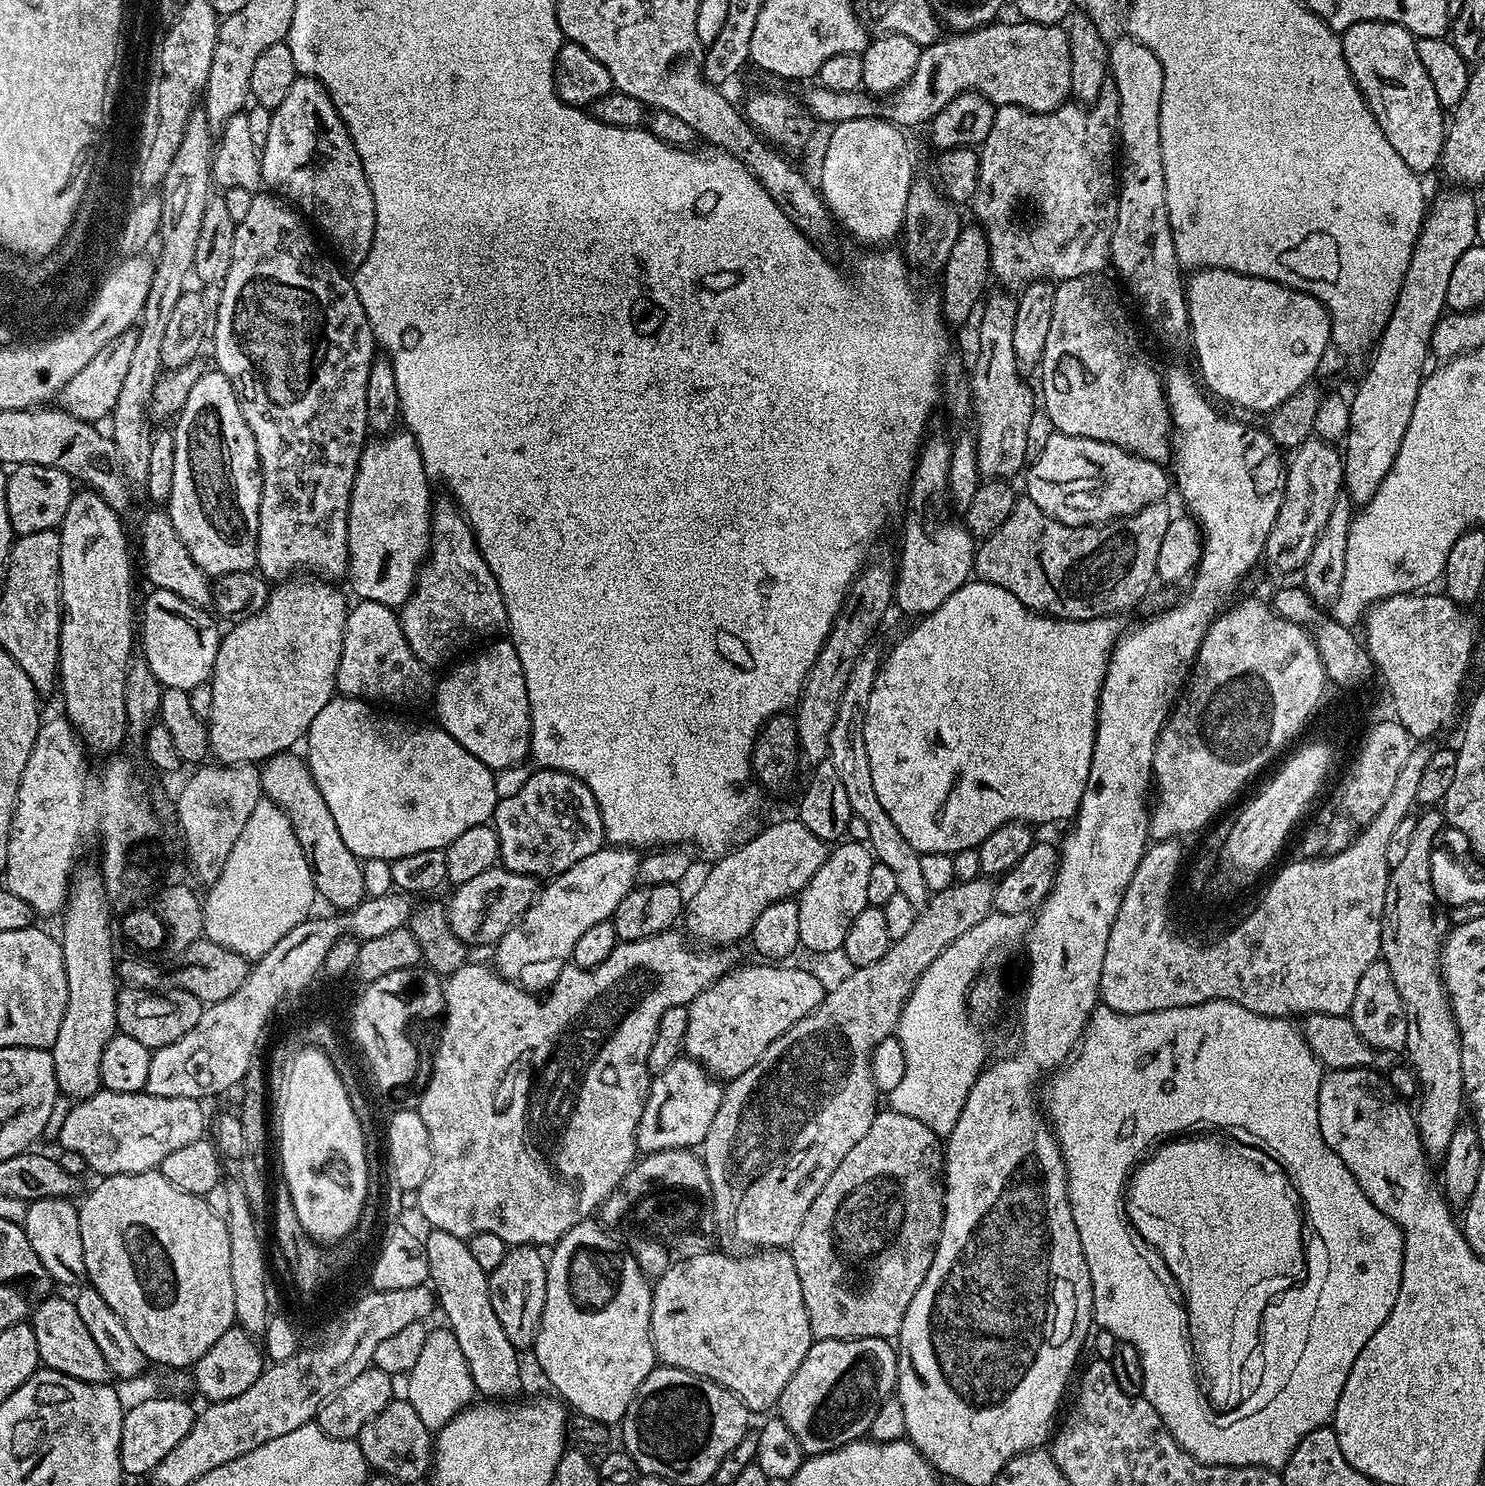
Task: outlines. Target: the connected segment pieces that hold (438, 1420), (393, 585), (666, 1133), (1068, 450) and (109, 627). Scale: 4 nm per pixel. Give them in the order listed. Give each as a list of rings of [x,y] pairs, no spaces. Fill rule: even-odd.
[[[447,1326],[432,1328],[426,1338],[426,1346],[422,1346],[422,1355],[414,1362],[412,1369],[406,1373],[406,1381],[416,1388],[414,1403],[418,1414],[430,1418],[433,1429],[440,1429],[450,1422],[462,1409],[473,1403],[476,1387],[470,1374],[470,1366],[458,1346],[458,1338],[454,1338],[452,1329]]]
[[[393,430],[377,435],[365,443],[354,486],[348,503],[348,571],[352,588],[360,600],[384,604],[393,610],[408,601],[416,586],[417,575],[428,555],[432,535],[432,510],[434,495],[428,489],[430,477],[424,473],[424,459],[411,432]]]
[[[681,1058],[670,1062],[662,1074],[652,1076],[648,1085],[648,1097],[642,1110],[642,1118],[636,1127],[636,1147],[641,1153],[661,1152],[667,1148],[692,1148],[700,1146],[710,1129],[710,1122],[722,1103],[724,1089],[719,1079],[713,1078],[702,1065],[694,1060]]]
[[[1058,431],[1050,438],[1050,442],[1046,442],[1042,454],[1038,454],[1038,458],[1027,465],[1027,472],[1026,495],[1035,502],[1038,510],[1066,526],[1075,528],[1084,528],[1087,524],[1106,524],[1120,516],[1132,516],[1146,506],[1164,500],[1168,488],[1170,492],[1170,476],[1163,463],[1136,456],[1110,442],[1078,438]]]
[[[84,490],[88,492],[80,492],[77,491],[75,495],[73,495],[72,501],[70,502],[70,506],[66,510],[66,514],[64,515],[64,521],[61,522],[59,526],[60,533],[60,606],[62,609],[62,615],[60,618],[60,667],[58,669],[58,688],[62,693],[64,691],[64,709],[62,709],[63,715],[68,719],[69,722],[72,723],[72,727],[76,729],[76,735],[80,737],[85,749],[91,750],[93,753],[96,752],[108,752],[104,754],[112,754],[116,747],[119,746],[120,743],[125,743],[127,734],[128,734],[128,719],[126,718],[126,694],[124,693],[124,683],[126,682],[126,674],[128,673],[128,666],[130,661],[133,659],[134,653],[132,653],[132,644],[134,648],[134,624],[132,628],[132,564],[134,568],[134,560],[128,557],[128,540],[124,537],[124,528],[120,525],[120,520],[122,520],[121,513],[116,512],[105,502],[104,497],[100,495],[99,492],[95,490]]]

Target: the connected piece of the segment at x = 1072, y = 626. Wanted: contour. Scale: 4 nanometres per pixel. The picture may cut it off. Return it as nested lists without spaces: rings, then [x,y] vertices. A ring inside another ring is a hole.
[[[976,578],[962,585],[958,590],[954,590],[954,594],[950,594],[950,598],[946,598],[946,602],[942,602],[942,606],[938,606],[938,610],[928,613],[917,623],[920,624],[917,628],[910,629],[893,646],[892,653],[885,660],[883,657],[876,678],[872,682],[870,698],[864,711],[866,758],[870,758],[870,775],[874,777],[874,794],[878,794],[878,802],[882,802],[882,810],[886,810],[886,814],[890,814],[890,819],[894,821],[894,826],[898,826],[902,838],[906,838],[906,842],[910,842],[910,846],[914,846],[916,852],[946,855],[967,848],[977,849],[987,836],[994,834],[994,830],[998,830],[998,826],[1009,824],[1012,820],[1019,820],[1029,826],[1037,826],[1036,824],[1056,824],[1059,820],[1068,822],[1075,817],[1082,802],[1082,794],[1086,790],[1086,778],[1090,778],[1090,758],[1094,754],[1094,742],[1096,741],[1096,711],[1100,705],[1100,691],[1106,678],[1108,662],[1112,658],[1112,649],[1116,647],[1116,641],[1122,635],[1122,627],[1120,628],[1118,621],[1116,616],[1103,616],[1093,620],[1057,620],[1055,616],[1031,612],[1025,604],[1018,602],[1018,598],[1014,598],[1014,594],[1010,594],[1010,590],[1002,590],[1002,586],[987,584],[984,580]]]

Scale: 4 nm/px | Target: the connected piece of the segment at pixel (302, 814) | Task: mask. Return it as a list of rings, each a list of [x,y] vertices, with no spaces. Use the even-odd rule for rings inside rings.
[[[291,751],[279,752],[277,756],[263,761],[260,768],[260,791],[280,807],[286,818],[290,818],[298,846],[302,846],[312,868],[312,880],[316,883],[319,899],[336,908],[354,910],[366,899],[362,861],[354,855],[350,846],[346,846],[346,842],[342,842],[342,834],[330,814],[330,806],[326,806],[326,798],[322,798],[307,763],[301,757],[299,760],[292,755],[296,754]]]

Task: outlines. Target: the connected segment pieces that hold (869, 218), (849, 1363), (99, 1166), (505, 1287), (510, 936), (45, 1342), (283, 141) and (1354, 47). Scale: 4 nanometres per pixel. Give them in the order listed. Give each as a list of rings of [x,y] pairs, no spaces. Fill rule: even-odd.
[[[879,116],[854,118],[835,125],[828,136],[828,145],[824,148],[824,157],[820,160],[820,180],[818,188],[828,205],[828,211],[838,221],[839,227],[844,228],[856,240],[861,240],[868,246],[884,246],[887,240],[897,237],[904,221],[906,200],[910,194],[914,179],[912,173],[912,156],[908,153],[908,140],[903,131],[882,120]]]
[[[854,1338],[853,1340],[817,1340],[810,1346],[802,1366],[794,1370],[790,1382],[780,1395],[778,1416],[790,1426],[790,1434],[798,1438],[808,1456],[834,1452],[843,1444],[851,1444],[865,1435],[878,1406],[893,1395],[896,1386],[897,1349],[891,1339]]]
[[[95,1092],[85,1100],[73,1103],[58,1137],[59,1147],[82,1154],[87,1167],[101,1177],[117,1176],[119,1172],[151,1172],[159,1169],[162,1158],[181,1146],[201,1139],[206,1132],[206,1113],[201,1101],[194,1098],[158,1098],[149,1092]]]
[[[518,1244],[509,1247],[502,1262],[488,1273],[490,1306],[494,1306],[494,1314],[498,1314],[502,1330],[506,1330],[506,1338],[510,1338],[510,1342],[518,1350],[531,1349],[536,1343],[542,1306],[546,1306],[547,1269],[545,1253],[539,1247]]]
[[[605,846],[590,854],[590,858],[582,858],[582,862],[574,862],[574,866],[570,866],[570,870],[566,870],[560,876],[551,877],[545,883],[548,885],[545,888],[543,885],[537,891],[536,897],[532,899],[532,904],[523,916],[512,925],[510,930],[506,930],[502,939],[496,941],[494,945],[496,971],[504,979],[511,980],[528,992],[540,994],[551,988],[560,971],[571,961],[572,951],[578,938],[582,938],[582,934],[586,934],[590,926],[603,920],[611,920],[618,910],[618,902],[622,902],[622,898],[626,898],[626,894],[632,891],[637,883],[636,875],[640,869],[641,859],[639,851],[623,846]]]
[[[53,1294],[39,1301],[31,1309],[30,1323],[34,1338],[38,1338],[38,1354],[45,1369],[61,1372],[91,1384],[102,1384],[109,1379],[110,1373],[98,1342],[94,1342],[90,1330],[82,1323],[75,1303],[71,1299],[63,1300],[59,1294]]]
[[[297,75],[294,86],[290,86],[286,98],[282,98],[282,102],[273,111],[270,134],[266,134],[266,146],[260,152],[260,178],[265,185],[272,187],[269,189],[273,193],[295,205],[313,225],[316,223],[346,263],[358,266],[366,258],[366,254],[370,254],[376,221],[374,194],[362,170],[358,150],[354,150],[348,127],[342,122],[326,86],[313,76]]]
[[[1367,20],[1350,26],[1342,34],[1342,50],[1346,58],[1346,66],[1370,106],[1378,126],[1382,126],[1382,134],[1386,134],[1386,142],[1398,150],[1398,155],[1410,170],[1425,174],[1439,165],[1440,155],[1446,139],[1446,112],[1440,107],[1438,94],[1434,94],[1434,85],[1426,75],[1426,69],[1418,58],[1416,49],[1417,37],[1413,36],[1400,24],[1391,24],[1385,20]]]

